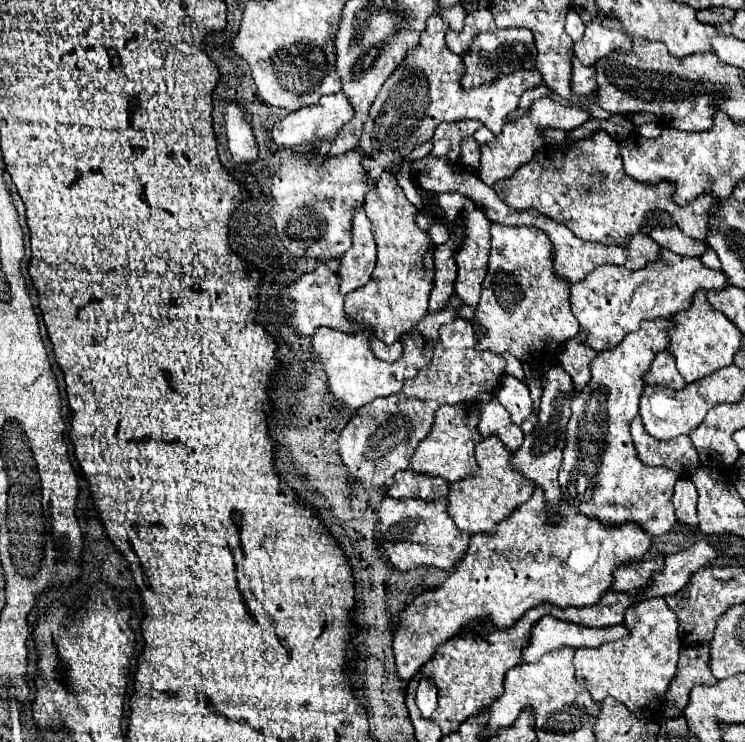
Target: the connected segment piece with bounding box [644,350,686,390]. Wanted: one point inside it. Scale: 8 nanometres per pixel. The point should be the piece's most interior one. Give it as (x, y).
(663, 369)

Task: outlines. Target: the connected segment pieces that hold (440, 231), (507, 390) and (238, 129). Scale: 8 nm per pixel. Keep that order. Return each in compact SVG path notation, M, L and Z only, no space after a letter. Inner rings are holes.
M434 222L434 224L430 226L428 234L432 236L432 242L434 242L434 244L444 244L444 242L448 242L448 238L450 238L448 228L446 228L444 224L440 224L440 222Z
M508 374L504 376L504 386L500 388L498 400L510 412L510 418L516 426L520 426L524 420L528 420L534 414L528 386L514 376Z
M234 102L226 108L226 136L234 162L252 162L258 158L258 146L250 126L244 122L244 110Z

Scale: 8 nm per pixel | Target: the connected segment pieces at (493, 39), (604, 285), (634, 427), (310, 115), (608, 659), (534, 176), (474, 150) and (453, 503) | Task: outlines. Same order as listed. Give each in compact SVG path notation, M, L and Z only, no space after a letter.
M504 28L496 32L482 32L476 36L470 52L462 54L466 64L466 78L464 86L474 86L480 82L490 82L498 74L510 74L516 70L532 70L536 68L536 46L534 34L528 28Z
M662 248L660 258L648 262L640 270L628 270L614 264L598 266L592 274L570 288L570 302L572 314L580 322L580 328L588 332L586 344L598 352L604 352L614 348L628 332L640 330L640 322L662 316L674 318L678 312L692 306L692 296L698 290L724 290L726 284L728 278L722 270L706 268L700 258L680 256Z
M636 416L632 420L630 434L634 438L634 446L636 446L640 460L648 466L666 466L666 468L674 470L676 474L690 472L690 476L692 476L696 472L696 468L700 468L700 464L702 464L698 458L698 452L694 450L694 444L688 436L674 438L672 442L660 442L644 430L640 416Z
M338 92L338 94L330 94L320 98L318 104L314 106L304 106L296 112L290 112L286 118L278 120L272 126L272 140L278 146L290 146L296 148L300 144L318 144L318 142L332 142L336 138L336 134L342 130L344 124L348 124L354 118L354 108L350 104L350 100L346 98L346 94Z
M654 597L630 606L628 614L624 616L624 626L630 628L628 638L602 644L600 648L576 650L576 676L586 680L586 686L596 702L612 696L626 704L636 716L654 720L676 674L678 652L682 646L678 636L678 618L672 610L668 610L663 597Z
M596 132L588 140L562 144L558 148L542 146L528 164L520 166L510 178L496 182L492 188L510 208L540 210L548 218L568 226L582 240L614 246L628 246L634 234L648 236L652 230L648 218L656 212L666 212L688 238L706 242L710 216L718 206L718 198L712 192L700 194L680 206L674 202L676 186L672 182L660 180L648 184L624 174L618 146L606 132Z
M468 138L468 142L464 142L462 162L464 162L464 166L468 166L468 170L478 168L478 164L480 164L480 146L476 144L474 138Z
M490 436L484 442L480 442L480 446L476 446L476 458L480 464L478 474L464 478L460 482L454 482L448 494L448 500L450 500L448 514L452 516L452 520L460 530L468 530L470 534L492 532L496 524L502 518L506 518L516 506L524 504L536 488L536 484L530 478L524 478L512 466L514 452L508 450L500 438Z

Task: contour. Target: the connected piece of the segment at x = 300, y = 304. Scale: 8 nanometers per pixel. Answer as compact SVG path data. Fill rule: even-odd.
M320 264L314 272L308 272L300 276L298 280L290 282L280 292L278 312L284 312L290 316L290 324L296 328L300 336L312 336L320 326L328 326L340 332L364 332L366 326L360 322L354 322L344 312L344 296L340 294L340 278L336 272L328 270L324 264Z

